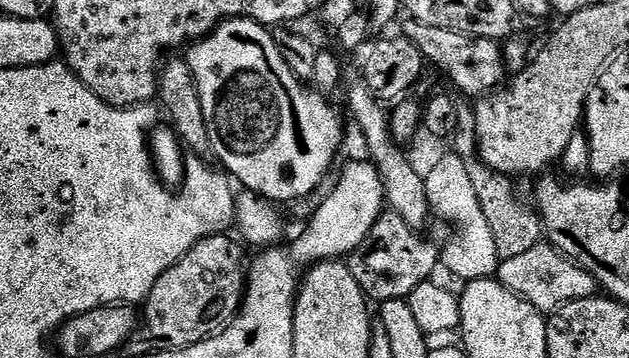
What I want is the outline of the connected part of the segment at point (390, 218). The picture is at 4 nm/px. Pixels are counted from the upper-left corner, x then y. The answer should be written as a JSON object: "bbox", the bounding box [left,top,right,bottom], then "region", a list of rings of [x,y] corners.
{"bbox":[348,210,440,302],"region":[[[386,210],[379,216],[378,221],[372,226],[372,230],[360,242],[360,246],[355,252],[350,253],[348,263],[352,270],[352,278],[360,282],[360,290],[374,302],[383,300],[406,300],[421,283],[429,281],[434,275],[434,271],[440,268],[440,248],[436,243],[425,240],[421,231],[415,230],[400,218],[400,214]]]}

